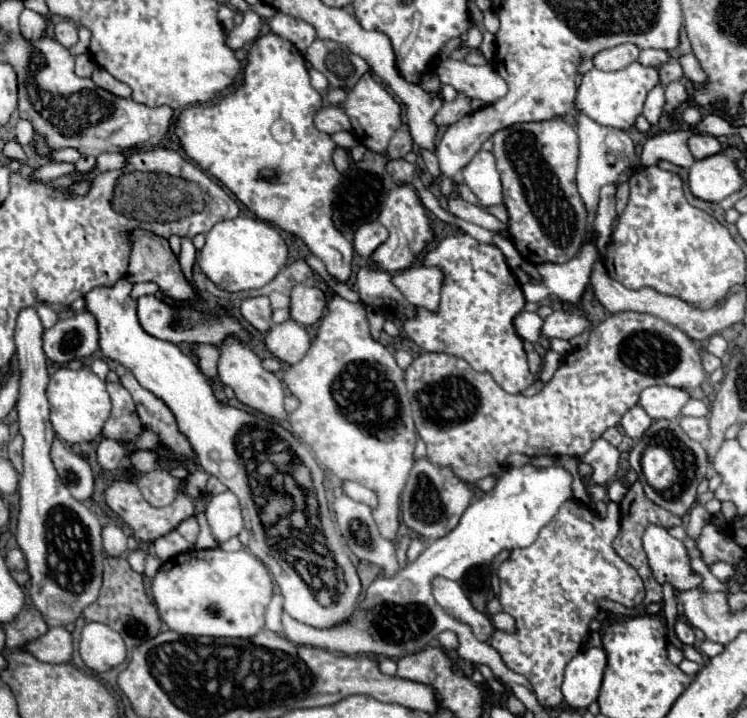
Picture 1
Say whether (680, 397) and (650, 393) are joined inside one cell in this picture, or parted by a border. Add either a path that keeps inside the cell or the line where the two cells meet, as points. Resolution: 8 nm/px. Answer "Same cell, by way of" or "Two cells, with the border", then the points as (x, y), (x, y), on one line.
Same cell, by way of (658, 393)

